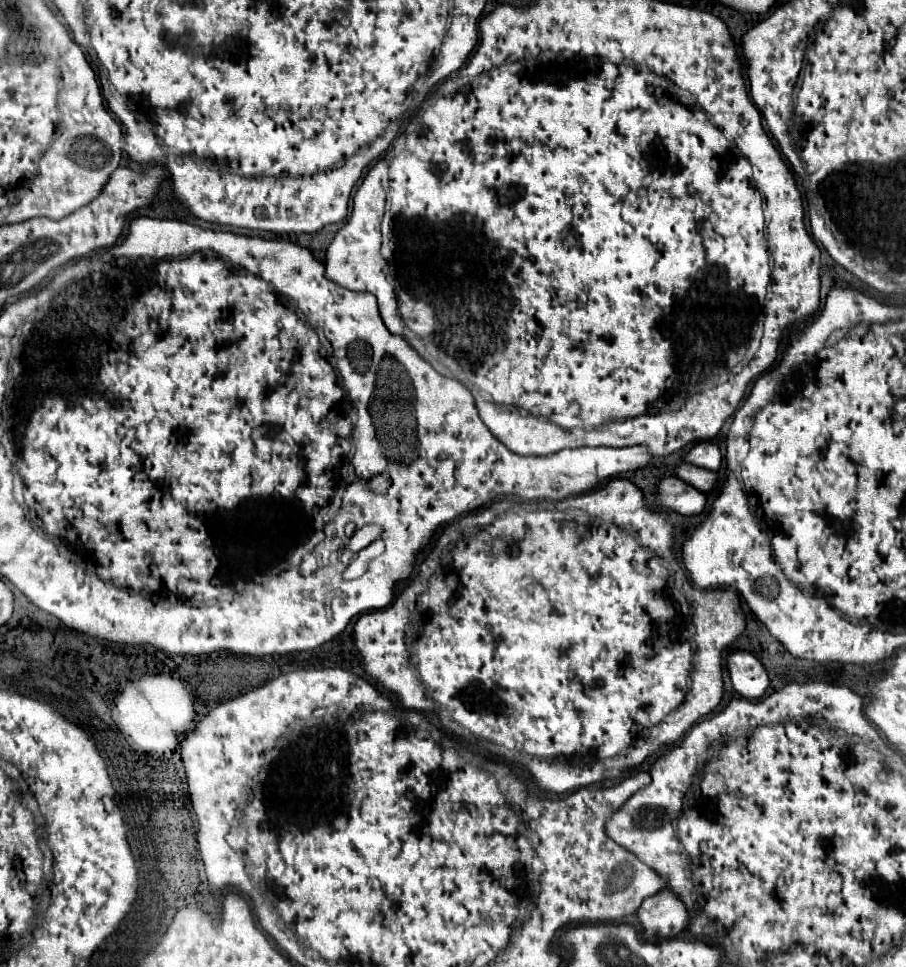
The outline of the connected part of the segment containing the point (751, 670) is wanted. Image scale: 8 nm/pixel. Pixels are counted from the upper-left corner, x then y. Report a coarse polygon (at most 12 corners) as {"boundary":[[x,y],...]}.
{"boundary":[[747,651],[727,659],[731,683],[741,697],[765,695],[769,677]]}

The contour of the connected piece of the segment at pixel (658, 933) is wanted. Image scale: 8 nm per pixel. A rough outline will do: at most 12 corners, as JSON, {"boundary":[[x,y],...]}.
{"boundary":[[663,889],[637,911],[645,939],[673,939],[689,925],[677,893]]}

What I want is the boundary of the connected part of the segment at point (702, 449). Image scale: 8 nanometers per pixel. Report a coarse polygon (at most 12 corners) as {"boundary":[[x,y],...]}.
{"boundary":[[711,441],[697,443],[687,455],[689,463],[717,471],[719,447]]}

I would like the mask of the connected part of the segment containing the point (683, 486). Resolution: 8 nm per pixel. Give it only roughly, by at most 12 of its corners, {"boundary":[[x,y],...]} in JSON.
{"boundary":[[677,477],[659,483],[663,511],[699,515],[705,493]]}

